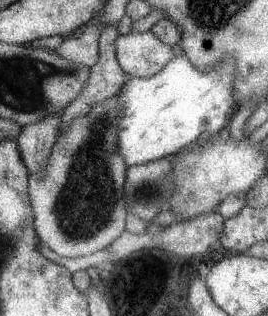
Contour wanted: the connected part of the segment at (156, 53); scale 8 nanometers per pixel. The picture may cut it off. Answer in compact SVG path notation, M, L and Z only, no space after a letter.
M150 31L116 35L112 47L116 63L128 78L152 77L175 55L175 48L162 43Z

